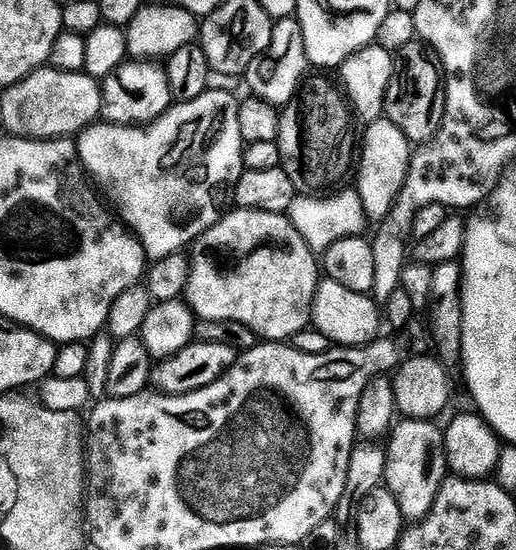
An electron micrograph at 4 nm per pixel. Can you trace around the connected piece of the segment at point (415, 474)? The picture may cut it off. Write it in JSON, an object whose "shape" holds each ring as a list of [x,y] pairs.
{"shape":[[[407,418],[391,430],[391,437],[386,444],[383,484],[394,495],[394,499],[398,499],[405,519],[415,523],[428,516],[438,499],[444,478],[450,473],[448,456],[444,450],[444,429],[431,425],[428,419]]]}

